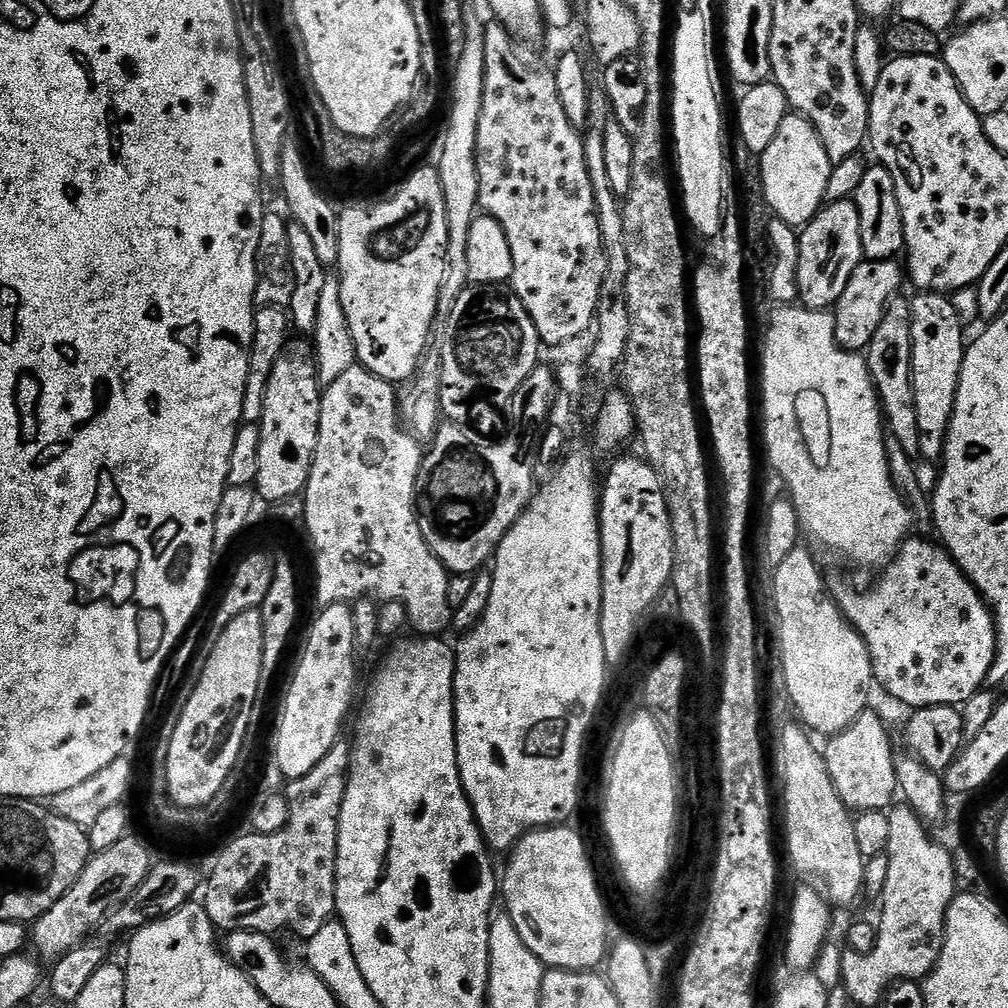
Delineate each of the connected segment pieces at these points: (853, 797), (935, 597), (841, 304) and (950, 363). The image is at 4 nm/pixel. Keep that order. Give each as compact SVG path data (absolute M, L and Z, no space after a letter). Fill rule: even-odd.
M865 710L845 732L831 737L827 741L828 748L823 749L834 790L838 790L847 808L857 813L883 812L898 796L896 756L892 752L892 740L888 737L888 728L883 718L872 711Z
M905 540L879 576L880 585L869 592L844 588L834 596L840 613L860 633L868 647L875 683L879 687L881 684L908 710L963 706L985 687L996 657L996 621L984 597L977 593L947 551L939 543L931 544L928 540Z
M899 259L865 260L856 267L834 309L836 345L844 352L863 353L874 338L874 330L878 330L878 322L882 322L888 301L901 291L903 284L906 284L906 272Z
M926 292L917 295L912 306L912 389L918 414L920 431L920 456L923 459L939 461L944 455L944 437L952 420L952 405L956 402L956 391L960 381L960 364L966 351L966 329L958 322L958 314L947 295L939 292Z

